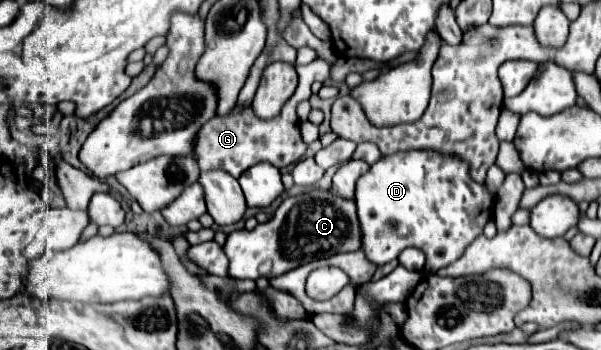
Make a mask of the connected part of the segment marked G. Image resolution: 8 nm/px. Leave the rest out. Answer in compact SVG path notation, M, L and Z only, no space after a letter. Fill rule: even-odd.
M318 56L316 60L312 60L306 66L296 66L298 72L298 88L292 94L292 98L284 104L282 112L270 120L260 120L254 116L252 108L248 108L248 112L244 112L244 116L236 116L236 108L220 118L214 116L202 130L200 136L196 138L196 154L200 162L208 162L208 168L216 166L218 168L224 164L224 170L230 172L234 178L238 178L244 170L248 170L250 166L258 164L258 162L270 162L276 168L284 168L288 164L298 162L308 144L302 140L300 136L300 124L298 124L298 116L296 116L296 106L302 100L310 98L310 86L314 80L330 80L330 70L332 70L332 62L324 60L322 56Z

